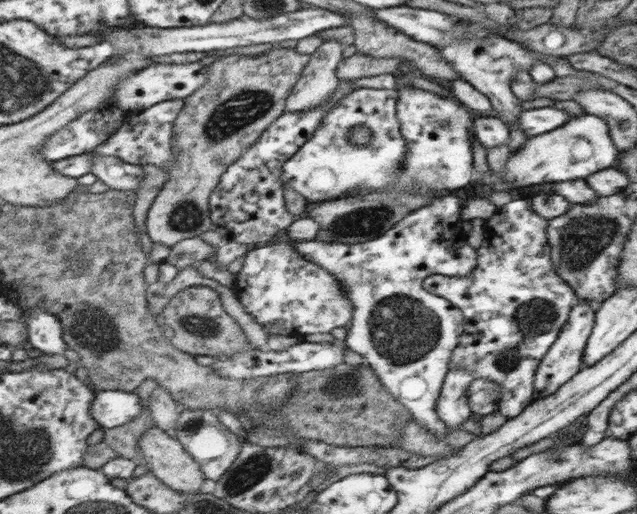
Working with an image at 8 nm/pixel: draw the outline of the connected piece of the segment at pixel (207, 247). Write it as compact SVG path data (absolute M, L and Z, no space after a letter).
M200 237L184 239L178 245L174 245L168 262L176 265L181 270L190 266L198 265L202 261L207 261L210 255L216 255L218 246L210 245L208 241Z

